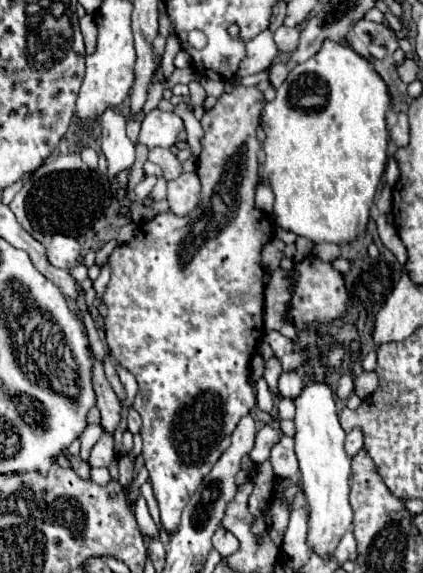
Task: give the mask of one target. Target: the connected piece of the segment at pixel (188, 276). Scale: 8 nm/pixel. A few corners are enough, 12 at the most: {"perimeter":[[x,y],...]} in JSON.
{"perimeter":[[263,91],[201,119],[201,205],[115,247],[161,525],[255,405]]}

